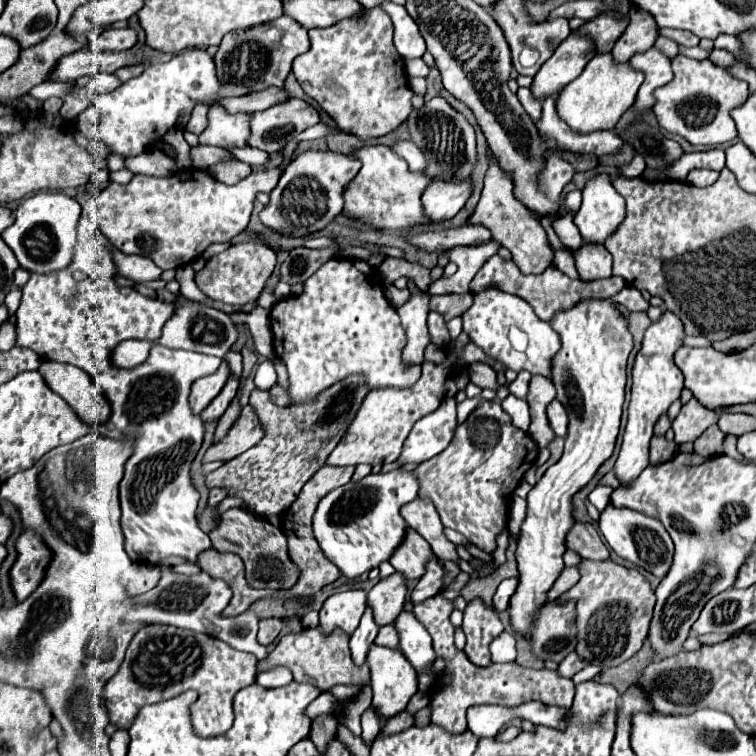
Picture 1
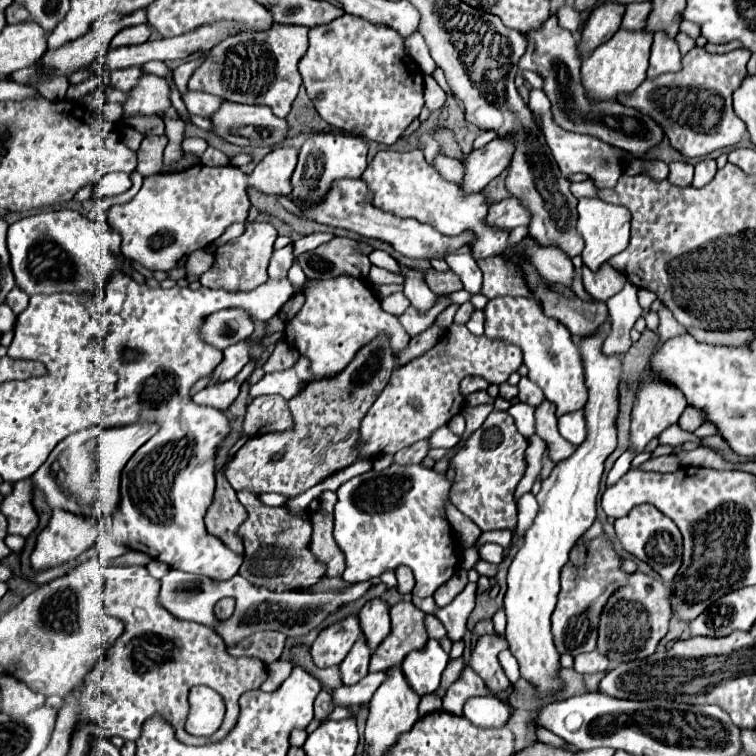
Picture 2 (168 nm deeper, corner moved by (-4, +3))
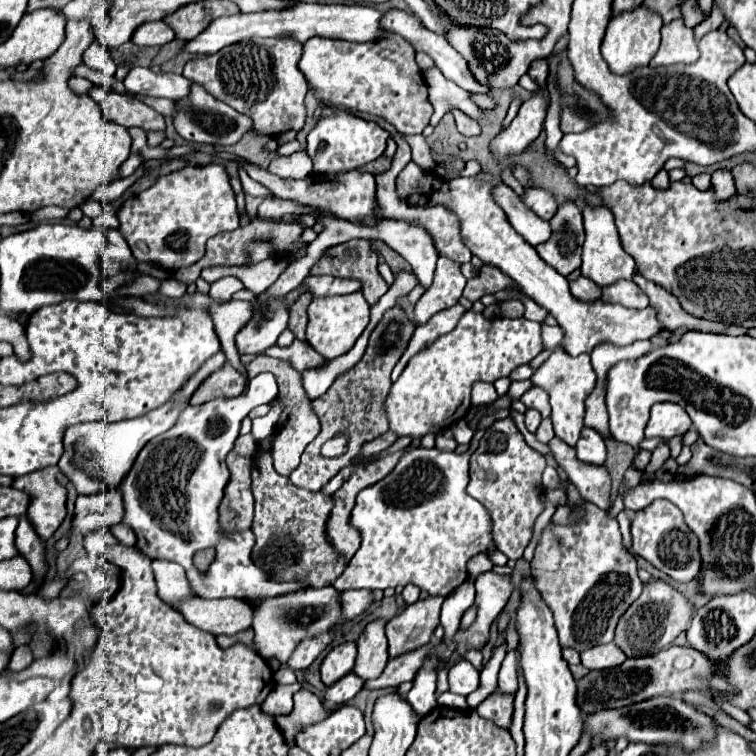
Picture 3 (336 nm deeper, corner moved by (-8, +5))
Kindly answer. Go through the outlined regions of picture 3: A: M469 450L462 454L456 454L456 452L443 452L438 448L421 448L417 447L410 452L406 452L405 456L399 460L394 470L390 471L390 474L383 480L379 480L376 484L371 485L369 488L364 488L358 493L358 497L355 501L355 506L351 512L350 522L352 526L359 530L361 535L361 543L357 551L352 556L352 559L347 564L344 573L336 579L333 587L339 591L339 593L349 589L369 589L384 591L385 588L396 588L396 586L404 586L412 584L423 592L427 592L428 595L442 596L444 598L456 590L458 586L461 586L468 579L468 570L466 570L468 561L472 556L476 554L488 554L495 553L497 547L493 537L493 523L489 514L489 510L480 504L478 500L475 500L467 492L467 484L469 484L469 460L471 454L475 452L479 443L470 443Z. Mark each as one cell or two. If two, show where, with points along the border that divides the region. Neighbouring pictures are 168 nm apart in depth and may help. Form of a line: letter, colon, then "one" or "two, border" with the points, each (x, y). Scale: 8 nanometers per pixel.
A: one

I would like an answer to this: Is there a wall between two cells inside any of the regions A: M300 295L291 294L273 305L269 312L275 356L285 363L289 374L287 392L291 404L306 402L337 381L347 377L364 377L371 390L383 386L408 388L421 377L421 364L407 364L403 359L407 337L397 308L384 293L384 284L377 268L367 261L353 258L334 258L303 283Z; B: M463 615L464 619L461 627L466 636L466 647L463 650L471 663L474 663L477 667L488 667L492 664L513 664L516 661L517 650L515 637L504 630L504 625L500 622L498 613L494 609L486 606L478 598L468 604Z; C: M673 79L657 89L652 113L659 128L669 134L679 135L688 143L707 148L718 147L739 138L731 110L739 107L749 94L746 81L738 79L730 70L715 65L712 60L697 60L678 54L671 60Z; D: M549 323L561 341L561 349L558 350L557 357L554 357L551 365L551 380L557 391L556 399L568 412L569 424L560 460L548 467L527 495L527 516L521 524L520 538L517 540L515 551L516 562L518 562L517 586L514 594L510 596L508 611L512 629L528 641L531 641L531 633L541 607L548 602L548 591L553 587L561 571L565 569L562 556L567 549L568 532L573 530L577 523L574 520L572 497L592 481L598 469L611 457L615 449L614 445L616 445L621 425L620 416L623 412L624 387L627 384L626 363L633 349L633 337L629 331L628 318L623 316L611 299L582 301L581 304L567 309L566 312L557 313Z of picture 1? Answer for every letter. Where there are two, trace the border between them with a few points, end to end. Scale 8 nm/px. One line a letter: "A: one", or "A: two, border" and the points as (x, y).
A: one
B: two, border (505, 630), (489, 645), (492, 663)
C: one
D: one

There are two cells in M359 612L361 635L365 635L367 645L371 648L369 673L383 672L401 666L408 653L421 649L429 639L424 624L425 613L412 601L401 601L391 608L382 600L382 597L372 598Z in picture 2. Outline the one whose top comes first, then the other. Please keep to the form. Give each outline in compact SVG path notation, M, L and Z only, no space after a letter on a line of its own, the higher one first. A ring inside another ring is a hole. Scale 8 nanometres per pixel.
M382 597L368 600L359 611L359 626L361 635L365 635L367 645L371 651L377 649L383 638L386 638L391 630L390 607Z
M401 601L390 607L391 630L386 638L382 639L377 649L371 651L369 673L383 672L393 667L401 666L405 656L414 650L419 650L426 645L428 633L424 624L425 613L418 609L412 601Z

